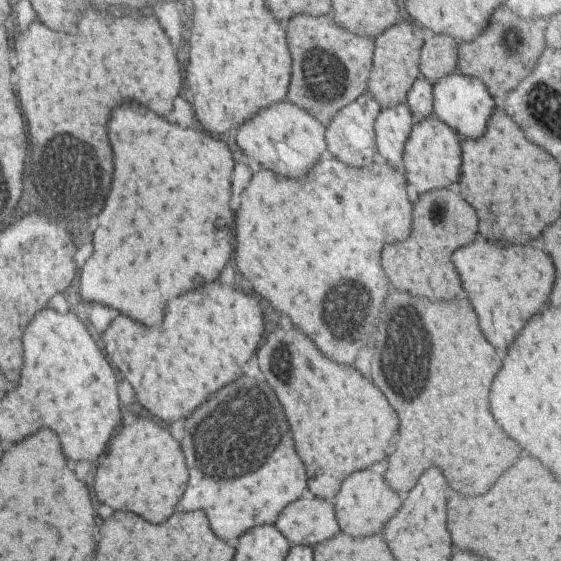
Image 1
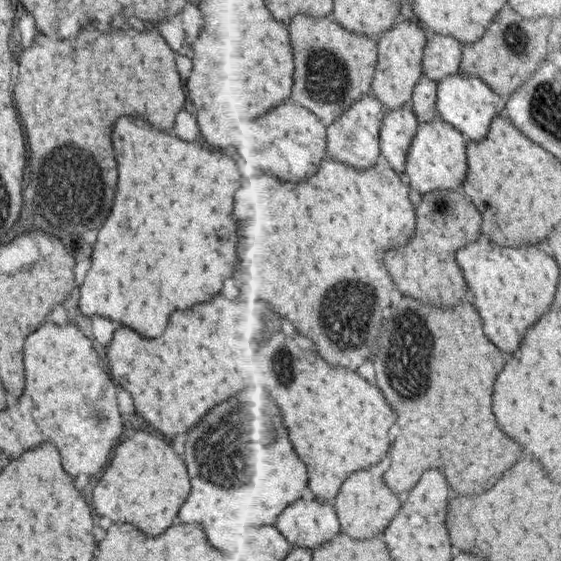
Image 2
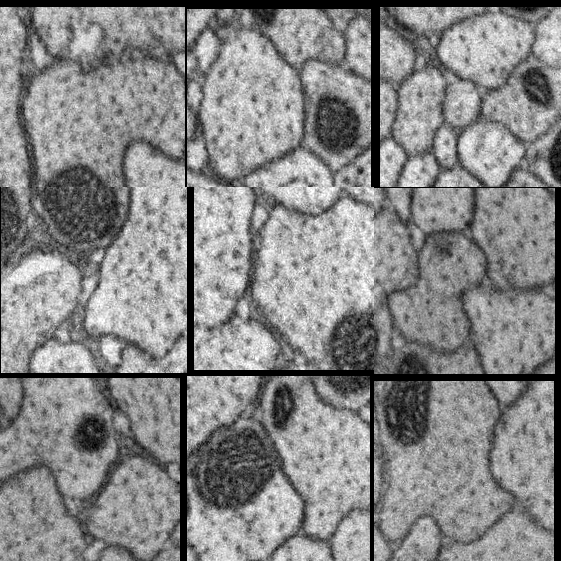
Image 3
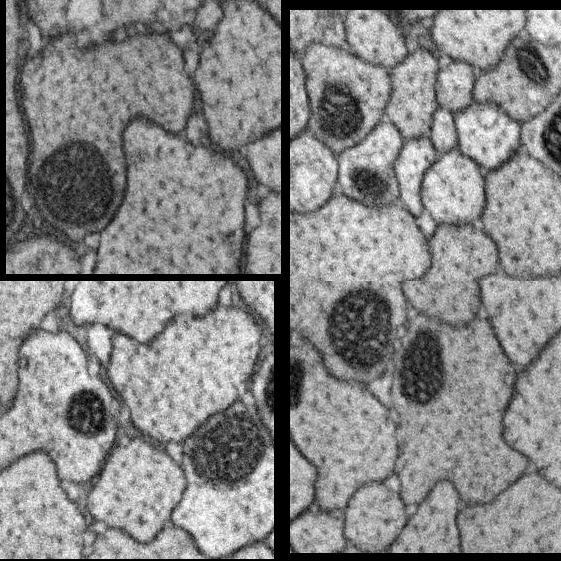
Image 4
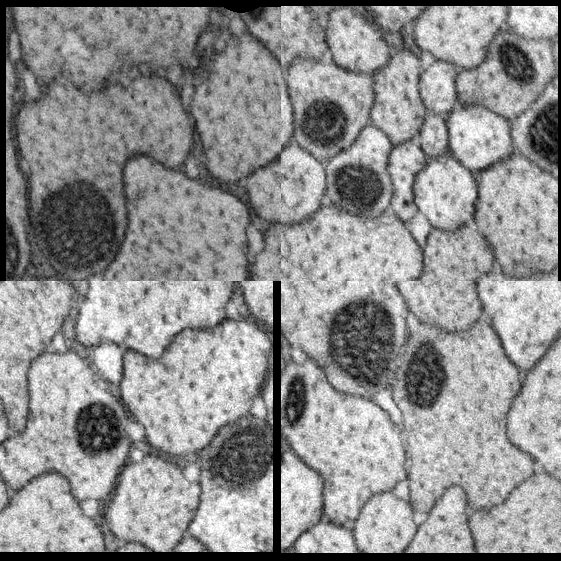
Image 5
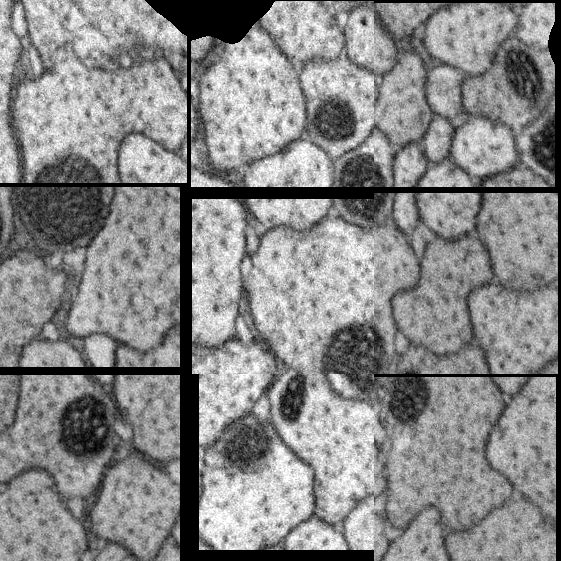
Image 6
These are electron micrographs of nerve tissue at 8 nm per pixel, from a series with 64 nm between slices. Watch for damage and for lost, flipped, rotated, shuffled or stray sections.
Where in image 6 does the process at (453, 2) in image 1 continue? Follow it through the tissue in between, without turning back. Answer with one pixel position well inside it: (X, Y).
(465, 36)

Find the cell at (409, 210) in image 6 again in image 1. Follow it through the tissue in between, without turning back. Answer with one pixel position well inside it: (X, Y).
(391, 128)

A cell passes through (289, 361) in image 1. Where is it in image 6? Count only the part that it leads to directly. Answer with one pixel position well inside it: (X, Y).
(348, 444)

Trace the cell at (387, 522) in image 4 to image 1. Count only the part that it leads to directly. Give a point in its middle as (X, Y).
(363, 504)

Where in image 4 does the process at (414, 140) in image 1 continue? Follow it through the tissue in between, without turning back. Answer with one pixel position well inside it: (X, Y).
(453, 192)

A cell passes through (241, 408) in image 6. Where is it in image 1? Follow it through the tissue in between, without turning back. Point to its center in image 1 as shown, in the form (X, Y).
(207, 336)

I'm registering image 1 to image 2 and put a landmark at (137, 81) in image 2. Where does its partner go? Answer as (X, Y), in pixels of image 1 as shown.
(137, 75)

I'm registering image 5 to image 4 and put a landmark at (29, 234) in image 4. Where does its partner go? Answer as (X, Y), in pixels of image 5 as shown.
(33, 270)

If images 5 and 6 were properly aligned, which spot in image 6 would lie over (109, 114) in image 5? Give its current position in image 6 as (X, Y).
(108, 85)

